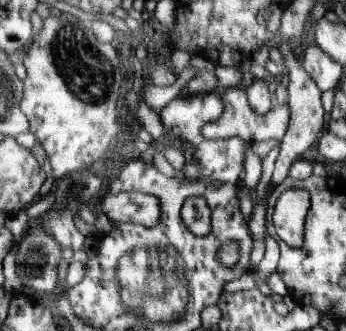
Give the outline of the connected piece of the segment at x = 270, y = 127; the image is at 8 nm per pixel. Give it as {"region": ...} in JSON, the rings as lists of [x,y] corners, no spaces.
{"region":[[[244,87],[233,88],[220,96],[223,102],[224,110],[218,120],[205,124],[200,133],[206,140],[223,141],[232,137],[243,138],[249,144],[262,142],[270,138],[276,138],[278,141],[283,139],[289,126],[289,108],[288,104],[274,105],[266,114],[259,114],[251,105],[248,99],[247,91]]]}

